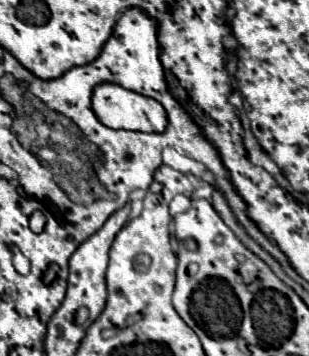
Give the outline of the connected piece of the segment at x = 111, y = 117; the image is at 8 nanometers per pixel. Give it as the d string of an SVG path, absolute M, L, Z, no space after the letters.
M99 84L93 92L93 112L101 120L101 124L109 128L123 128L123 130L139 130L139 132L165 132L167 128L167 116L165 108L147 96L141 96L137 92L125 90L119 84Z

